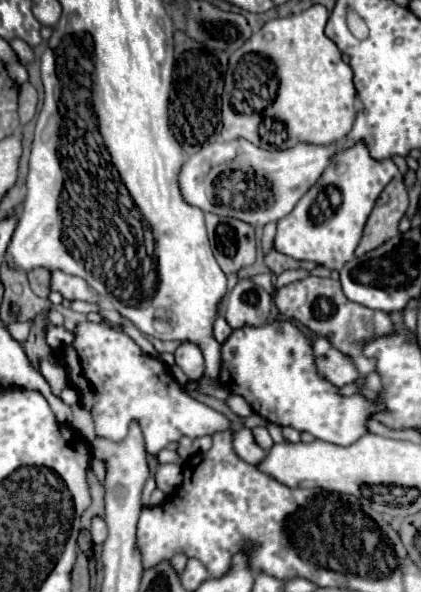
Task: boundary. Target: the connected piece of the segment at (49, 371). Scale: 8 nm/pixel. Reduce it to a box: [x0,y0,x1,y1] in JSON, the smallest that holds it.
[39,360,67,396]

